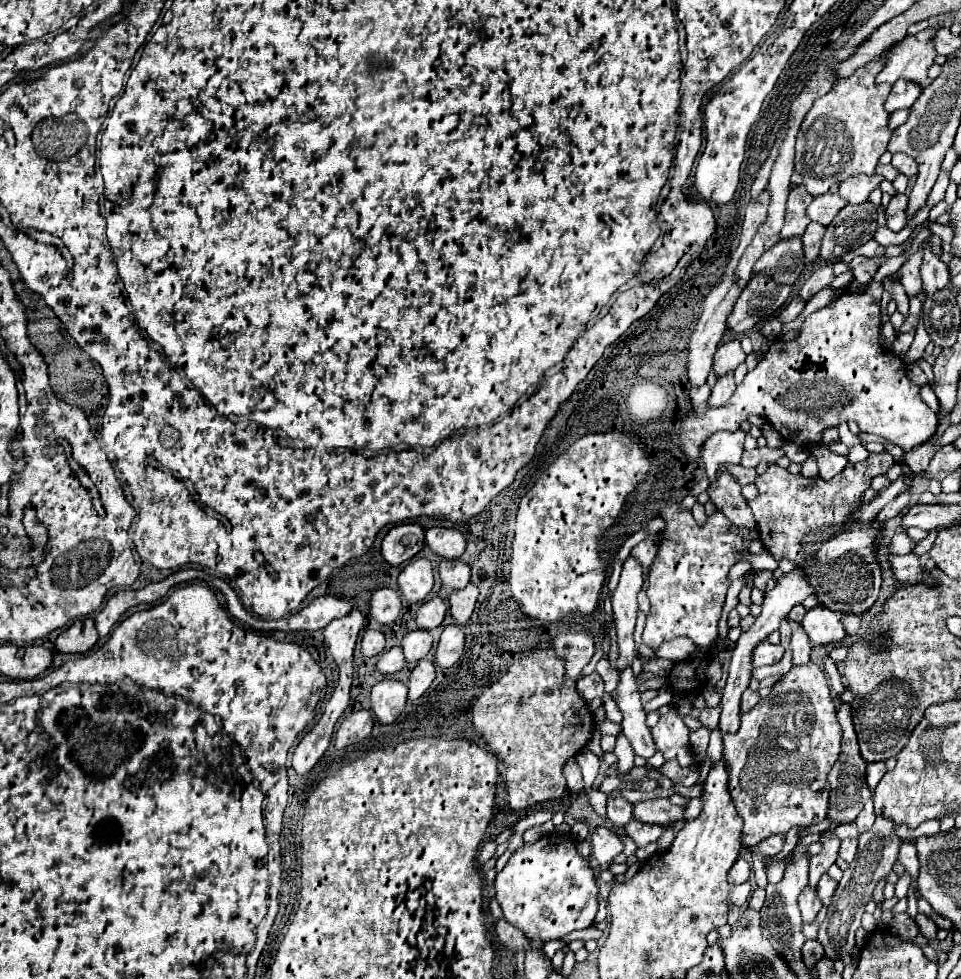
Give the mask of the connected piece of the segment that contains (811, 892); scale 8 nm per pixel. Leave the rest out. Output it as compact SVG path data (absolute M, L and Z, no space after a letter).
M805 887L799 895L799 909L801 909L801 917L803 917L803 923L813 923L815 917L817 917L817 911L821 909L821 901L817 899L817 893L815 893L815 887Z

